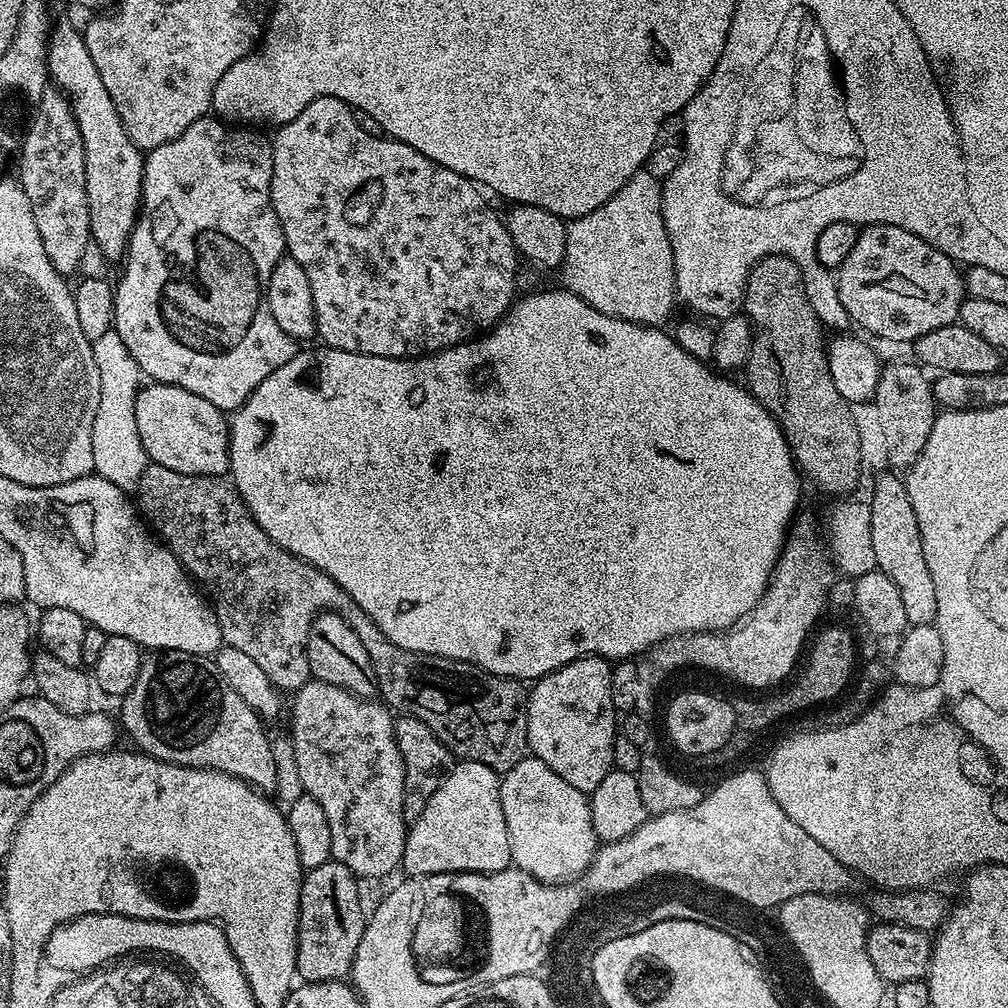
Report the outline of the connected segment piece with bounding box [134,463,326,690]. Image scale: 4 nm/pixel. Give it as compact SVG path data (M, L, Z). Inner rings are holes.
M149 463L134 490L134 500L143 519L180 559L185 572L197 585L202 586L220 618L223 643L242 650L242 654L250 654L250 658L258 662L258 667L275 682L277 688L295 690L302 687L310 678L306 642L312 618L326 608L322 604L326 600L326 592L322 588L317 590L318 603L312 607L312 588L318 584L316 567L274 543L248 513L236 485L223 476L187 476L174 470L166 470L166 466Z

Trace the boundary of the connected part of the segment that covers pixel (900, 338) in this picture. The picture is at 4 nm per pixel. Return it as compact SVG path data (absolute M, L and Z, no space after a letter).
M869 224L859 233L854 248L839 266L834 276L838 298L846 306L846 314L853 325L868 331L869 337L881 336L897 342L914 342L938 326L950 326L960 319L960 307L966 299L964 278L955 260L942 250L922 242L910 230L885 224Z

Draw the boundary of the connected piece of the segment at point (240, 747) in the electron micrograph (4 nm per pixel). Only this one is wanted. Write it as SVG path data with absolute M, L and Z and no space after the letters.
M165 652L152 654L138 670L138 682L122 698L119 723L128 731L135 747L145 756L152 756L164 764L177 764L187 768L213 768L236 776L257 790L276 787L272 740L264 733L265 725L246 702L242 702L230 682L222 678L218 666L207 656L195 656L193 652Z

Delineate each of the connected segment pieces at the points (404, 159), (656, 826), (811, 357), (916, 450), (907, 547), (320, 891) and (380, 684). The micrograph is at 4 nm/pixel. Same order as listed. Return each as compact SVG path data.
M320 96L314 102L310 102L298 119L286 122L282 127L275 129L271 142L270 194L274 214L282 226L287 255L293 256L298 266L306 270L306 278L310 278L310 294L314 294L316 311L316 336L324 339L321 341L327 347L353 352L359 356L385 356L391 360L419 358L441 352L443 348L452 348L456 344L465 343L477 334L487 333L499 324L504 313L512 307L514 297L517 295L517 249L501 213L496 213L488 205L489 197L473 181L467 180L454 170L446 170L446 166L438 166L438 162L418 154L414 146L406 146L385 135L366 134L355 121L353 109L333 96Z
M744 768L741 772L736 772L733 776L728 776L721 782L717 788L708 788L704 796L698 802L698 806L694 806L690 810L678 810L672 816L668 813L661 816L650 815L650 823L640 832L630 834L621 840L609 840L601 843L596 852L596 864L591 872L585 872L582 877L582 883L592 892L602 892L605 897L612 895L613 889L627 888L630 884L635 884L641 877L648 876L649 872L661 871L684 871L691 872L692 875L700 877L700 880L708 881L708 884L727 889L728 895L736 900L740 900L743 904L749 904L752 908L761 910L779 909L781 904L786 903L790 898L798 898L799 896L834 896L839 897L841 894L848 894L852 888L852 879L854 873L848 865L843 864L838 858L834 858L834 854L830 854L830 850L826 850L826 846L819 844L814 838L810 838L810 834L806 834L806 830L802 830L802 826L798 826L798 822L794 822L790 818L790 814L786 814L786 810L782 810L782 806L778 806L778 802L774 798L774 794L768 789L768 781L763 771L755 772L752 768Z
M770 254L766 258L756 261L756 265L750 270L748 281L744 287L744 307L743 311L746 313L749 320L752 321L754 329L752 334L752 349L750 350L750 358L746 365L746 373L748 372L748 380L746 379L746 387L752 393L752 397L764 407L770 415L772 415L778 422L778 426L782 430L782 434L786 438L786 442L792 451L792 459L796 461L797 469L805 477L808 476L821 488L824 492L829 492L830 495L836 496L832 498L844 498L847 492L857 491L860 483L860 454L859 454L859 438L858 429L854 424L854 417L851 413L851 403L848 403L846 398L838 392L831 378L830 366L828 365L828 350L826 347L826 329L820 323L820 319L814 314L814 310L810 306L810 302L806 298L806 286L802 278L802 270L790 258L785 256L777 256Z
M916 363L887 364L880 371L880 377L875 381L875 391L872 397L874 405L880 412L880 426L886 436L888 454L892 458L891 469L908 470L917 460L921 450L926 444L930 430L936 417L936 403L933 398L931 379L926 378L927 373Z
M887 470L879 473L873 479L870 489L872 500L867 501L870 514L870 546L874 546L876 568L898 586L898 594L902 597L902 607L906 609L909 625L935 624L938 614L938 598L934 595L934 578L930 578L930 566L926 566L926 557L922 550L922 534L919 533L917 515L911 505L910 494L905 481L895 471Z
M334 859L303 873L296 927L296 974L301 981L313 984L344 980L351 973L366 923L366 908L364 912L360 905L360 884L351 870Z
M328 580L326 586L336 595L331 607L348 623L350 630L358 634L363 649L369 654L376 687L389 709L426 722L426 726L430 726L436 737L452 751L453 757L482 762L497 774L509 772L526 759L530 752L526 730L528 692L521 681L511 680L509 676L495 676L473 664L402 650L402 646L394 646L394 642L378 630L362 606L340 592L336 580Z

